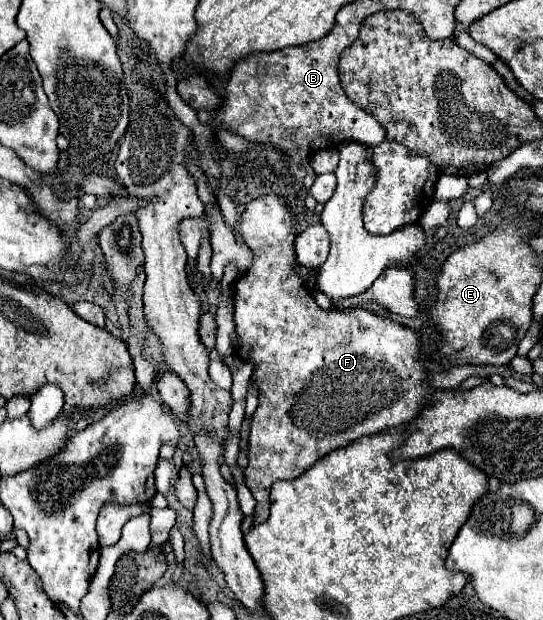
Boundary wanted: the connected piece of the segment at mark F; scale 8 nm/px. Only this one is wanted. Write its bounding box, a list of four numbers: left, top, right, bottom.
[233,194,435,524]

